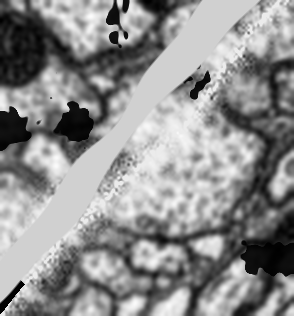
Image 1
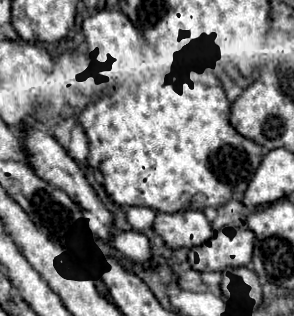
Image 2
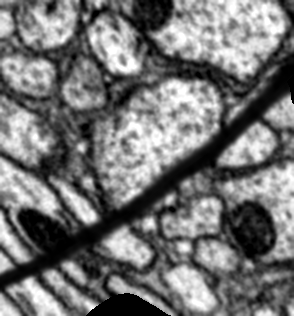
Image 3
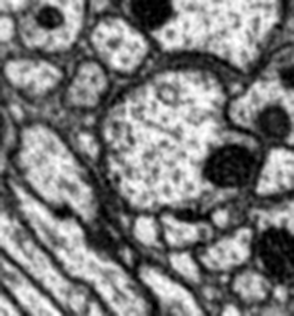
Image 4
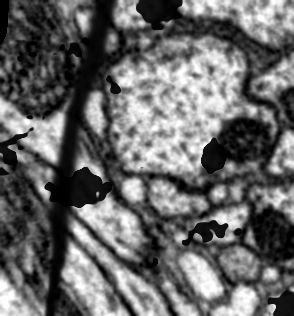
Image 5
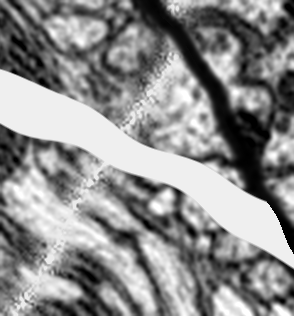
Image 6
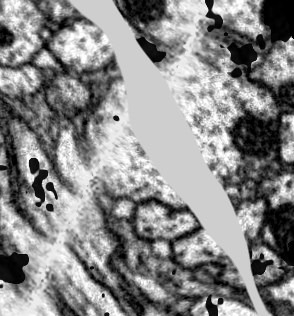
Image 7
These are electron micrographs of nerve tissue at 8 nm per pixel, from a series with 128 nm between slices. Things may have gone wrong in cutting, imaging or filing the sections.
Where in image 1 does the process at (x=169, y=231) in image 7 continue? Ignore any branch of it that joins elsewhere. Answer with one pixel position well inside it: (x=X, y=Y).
(x=163, y=257)

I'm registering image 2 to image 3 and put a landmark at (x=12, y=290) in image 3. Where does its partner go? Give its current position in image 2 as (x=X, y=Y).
(x=42, y=308)

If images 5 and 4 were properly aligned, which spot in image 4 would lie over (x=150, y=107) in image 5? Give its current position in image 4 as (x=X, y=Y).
(x=148, y=141)

